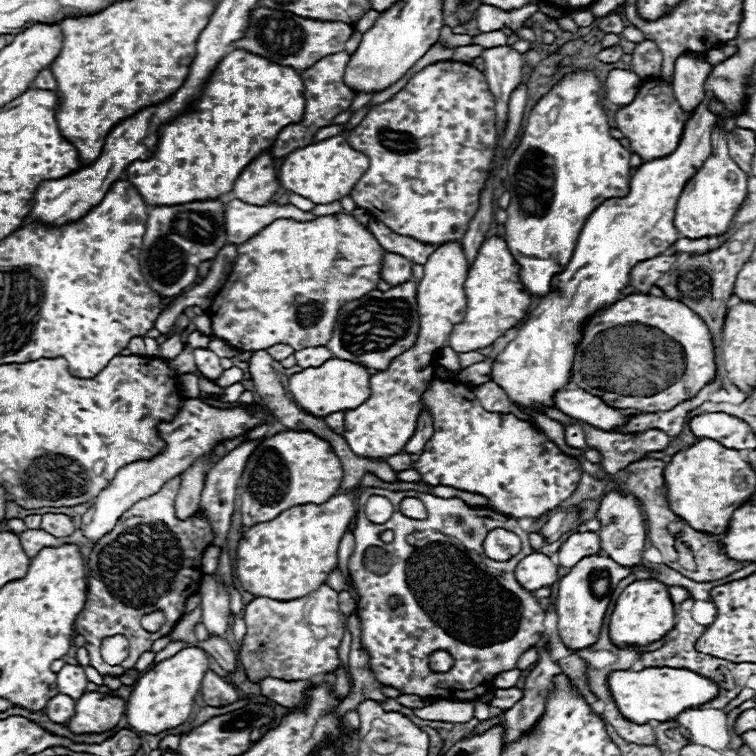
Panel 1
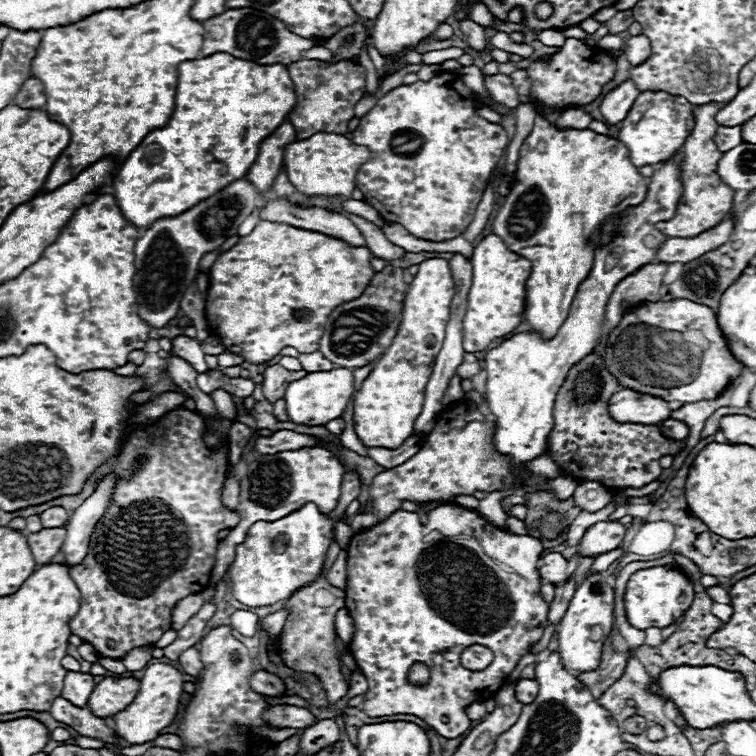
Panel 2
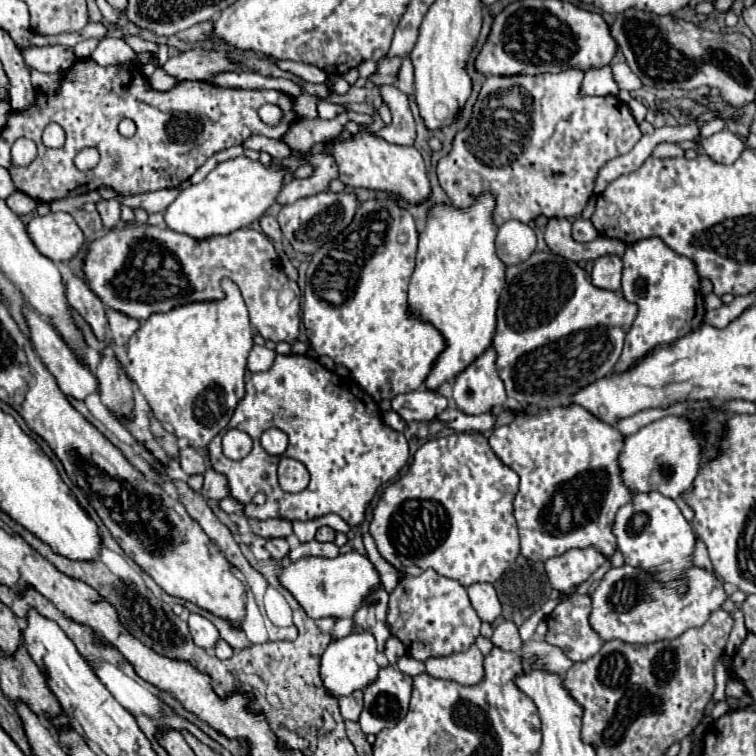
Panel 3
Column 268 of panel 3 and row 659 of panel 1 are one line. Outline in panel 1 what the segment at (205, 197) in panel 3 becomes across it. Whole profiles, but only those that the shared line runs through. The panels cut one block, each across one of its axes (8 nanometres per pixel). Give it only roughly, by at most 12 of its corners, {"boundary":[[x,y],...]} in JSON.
{"boundary":[[188,646],[134,684],[126,718],[134,732],[184,724],[208,670]]}

